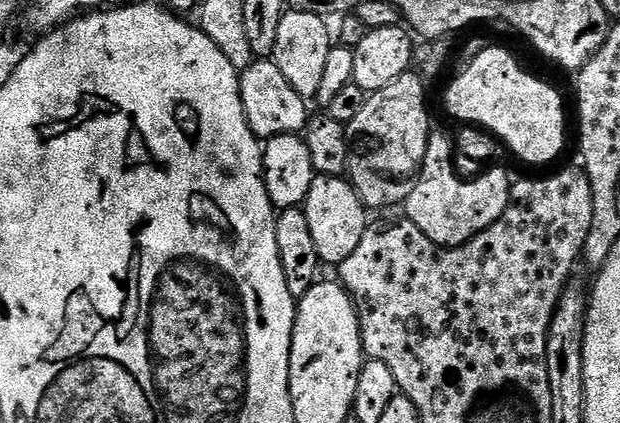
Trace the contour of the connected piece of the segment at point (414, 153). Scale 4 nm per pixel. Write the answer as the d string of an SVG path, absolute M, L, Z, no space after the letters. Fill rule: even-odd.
M407 71L396 83L388 83L388 87L369 94L360 115L346 126L350 144L348 180L367 210L401 206L414 190L432 132L430 113L426 110L426 89L427 82L417 73Z

